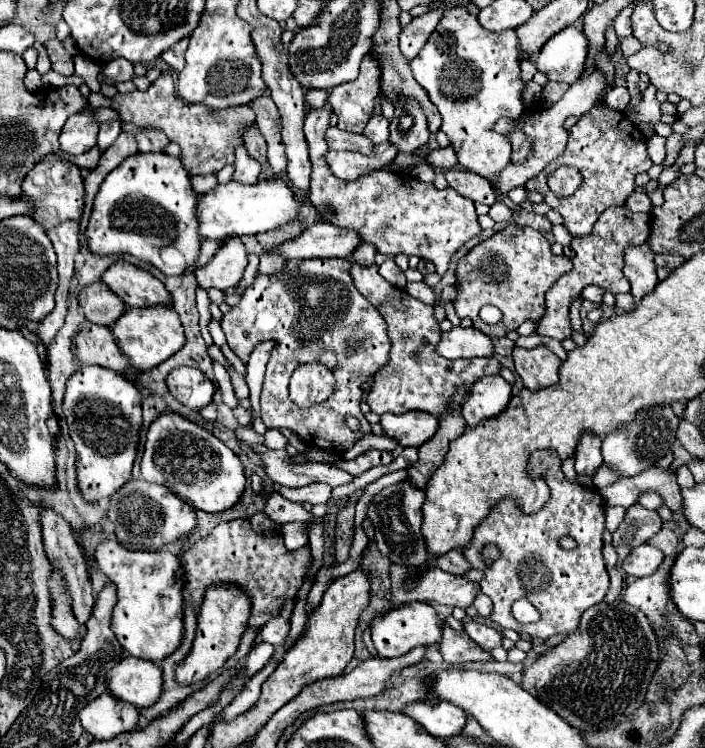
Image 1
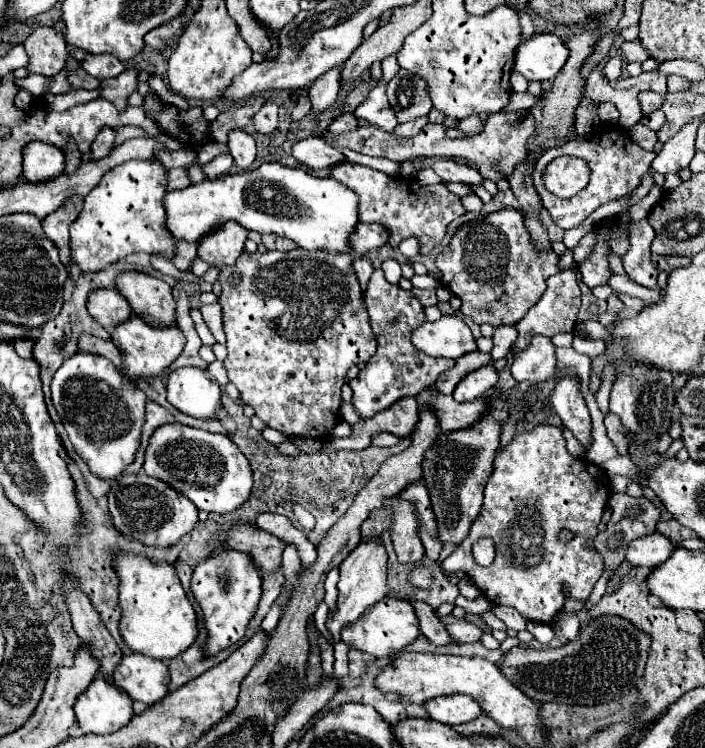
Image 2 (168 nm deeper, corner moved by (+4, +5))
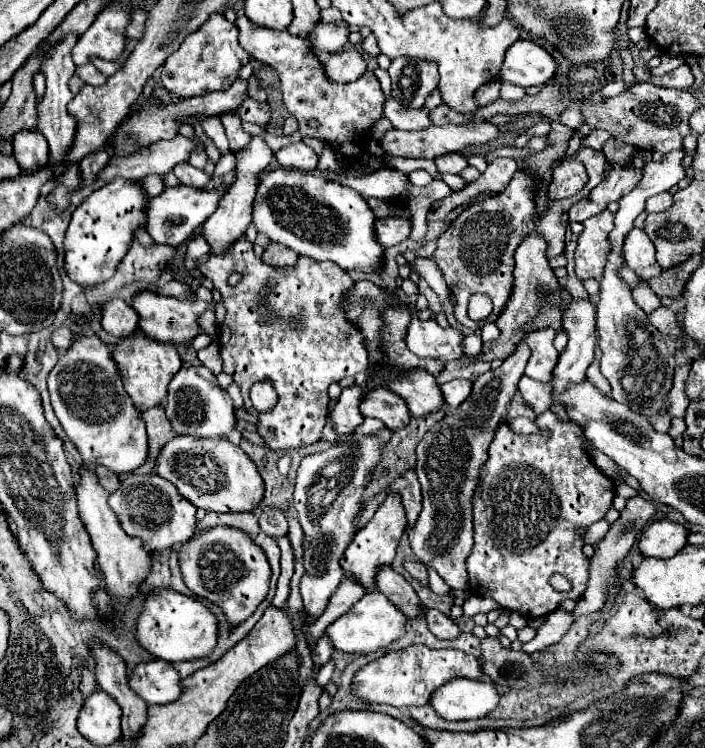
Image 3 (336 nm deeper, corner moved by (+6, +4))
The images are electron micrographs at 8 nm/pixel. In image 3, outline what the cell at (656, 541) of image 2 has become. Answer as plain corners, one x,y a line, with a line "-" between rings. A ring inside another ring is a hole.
670,519
652,521
640,537
644,557
674,557
688,541
688,529

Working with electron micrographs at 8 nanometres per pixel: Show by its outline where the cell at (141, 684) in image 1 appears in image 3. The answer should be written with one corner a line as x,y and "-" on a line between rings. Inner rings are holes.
162,659
138,665
128,683
148,705
172,703
182,695
182,677
168,661

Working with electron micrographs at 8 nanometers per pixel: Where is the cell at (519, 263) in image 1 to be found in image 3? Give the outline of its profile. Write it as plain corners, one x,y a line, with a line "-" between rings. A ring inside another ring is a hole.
580,149
576,155
568,155
568,159
582,161
582,165
588,171
588,185
574,197
568,199
548,199
548,209
542,215
536,215
536,209
530,209
530,175
524,171
516,171
508,187
490,197
484,199
482,203
470,205
452,225
448,231
442,233
438,239
438,249
434,253
434,259
438,267
444,273
444,279
448,283
448,289
454,295
454,315
456,319
470,327
470,329
480,329
482,323
474,323
468,317
468,299
470,295
484,293
492,299
492,313
486,321
496,321
500,311
504,309
506,301
510,299
512,291
512,269
514,269
514,251
522,243
524,237
528,237
532,231
538,233
546,243
546,257
558,257
564,251
564,233
568,225
568,209
584,199
602,179
604,179
604,167
606,167
606,157
602,151
594,149

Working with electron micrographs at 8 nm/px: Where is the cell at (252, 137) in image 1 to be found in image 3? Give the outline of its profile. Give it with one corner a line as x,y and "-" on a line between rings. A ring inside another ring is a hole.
252,75
250,79
248,79
248,95
252,97
252,99
256,99
260,102
267,101
267,94
262,89
262,85
260,85
260,81

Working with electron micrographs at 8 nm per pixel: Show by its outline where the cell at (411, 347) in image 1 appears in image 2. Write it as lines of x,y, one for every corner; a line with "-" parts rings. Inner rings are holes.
374,270
368,282
368,288
364,290
364,302
366,310
370,314
370,324
376,334
378,350
376,354
366,362
366,368
360,370
358,378
352,382
352,404
362,414
364,420
372,418
380,410
390,408
394,402
406,398
406,396
418,396
428,386
436,382
436,378
450,370
456,360
452,358
432,358
412,344
412,332
426,322
424,306
420,300
408,292
402,290
398,284
390,284
384,278
382,270

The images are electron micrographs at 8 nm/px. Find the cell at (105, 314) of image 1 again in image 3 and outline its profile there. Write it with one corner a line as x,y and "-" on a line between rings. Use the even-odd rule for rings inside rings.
112,299
102,311
102,327
110,335
130,337
138,329
138,313
122,299

